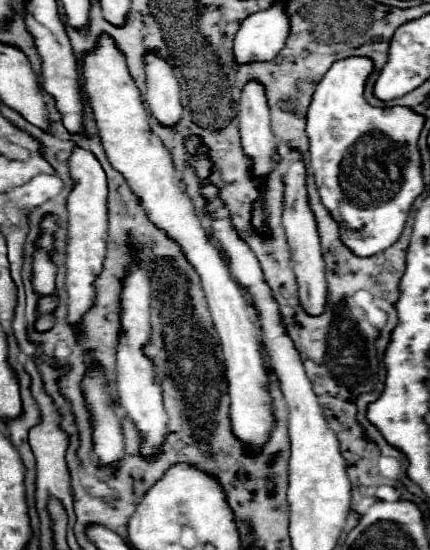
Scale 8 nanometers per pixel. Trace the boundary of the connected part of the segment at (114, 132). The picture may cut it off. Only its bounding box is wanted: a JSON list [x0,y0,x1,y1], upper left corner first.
[84,34,276,458]

